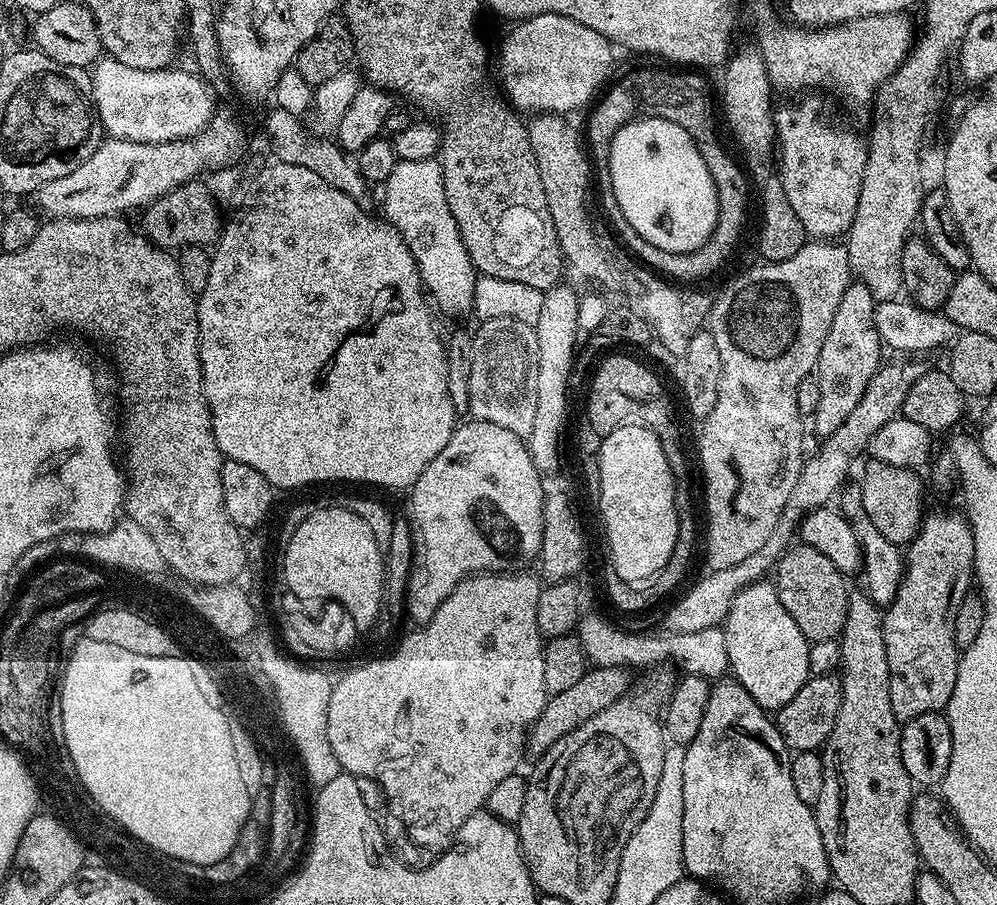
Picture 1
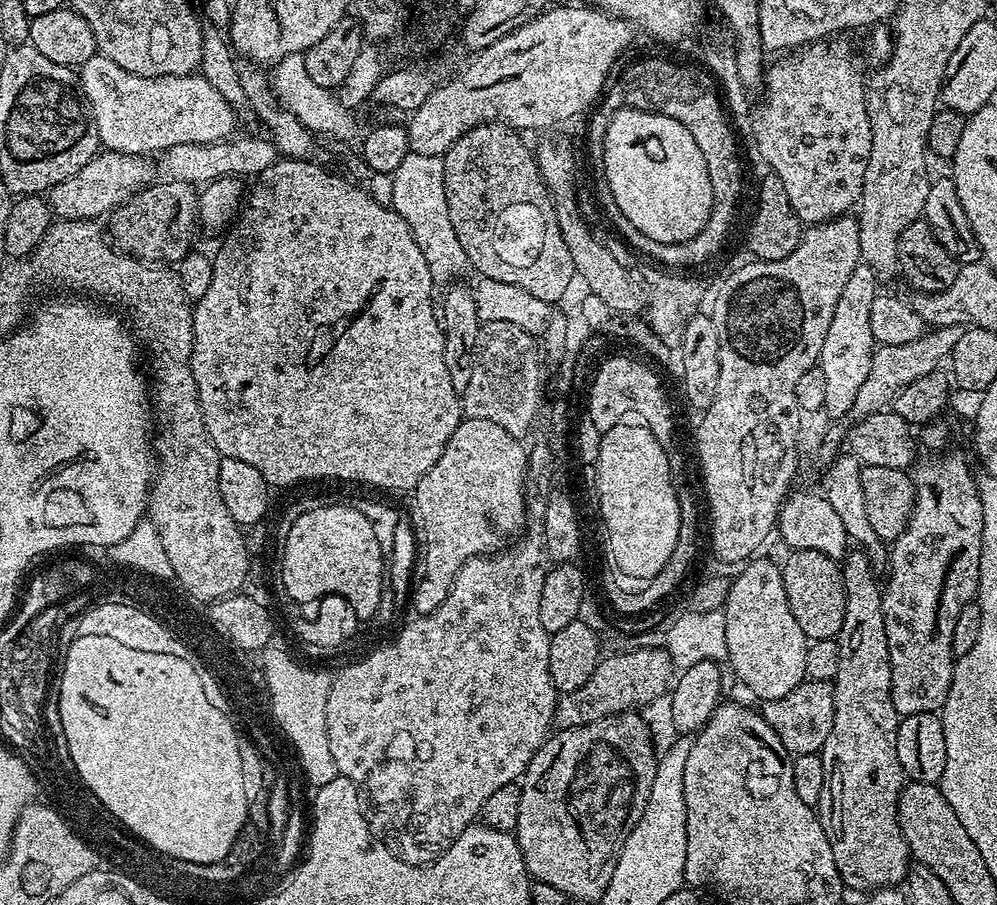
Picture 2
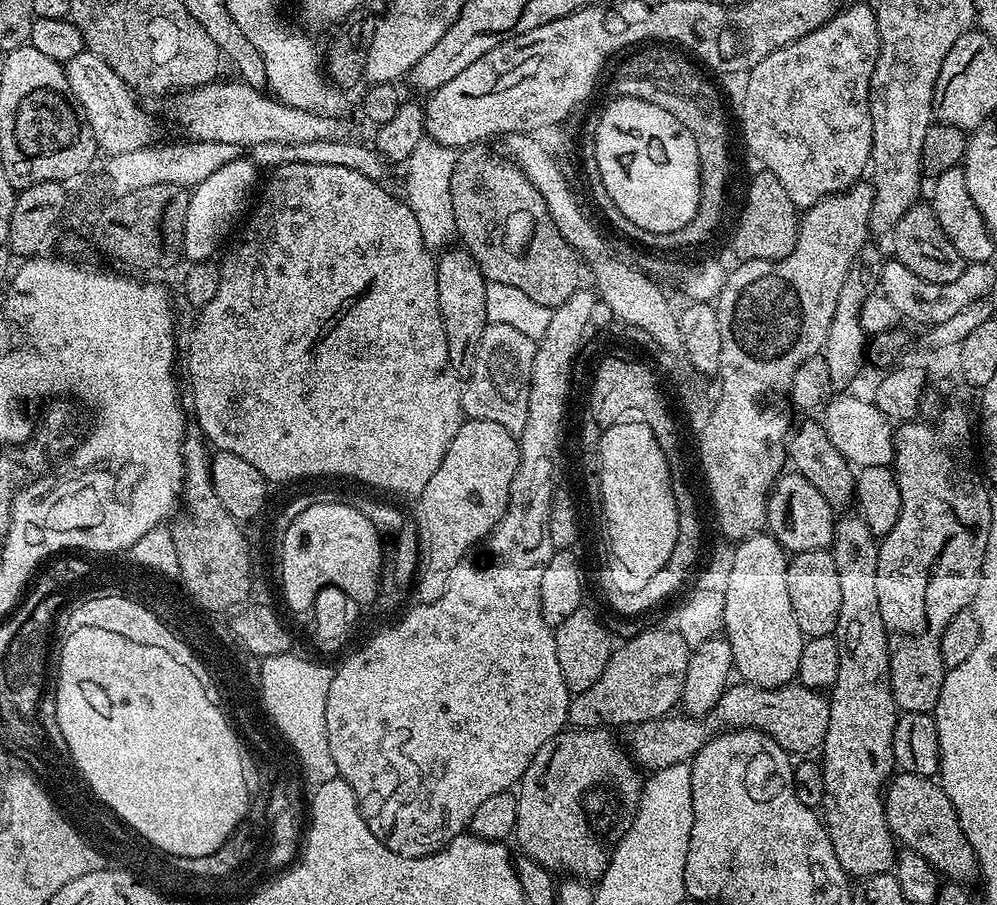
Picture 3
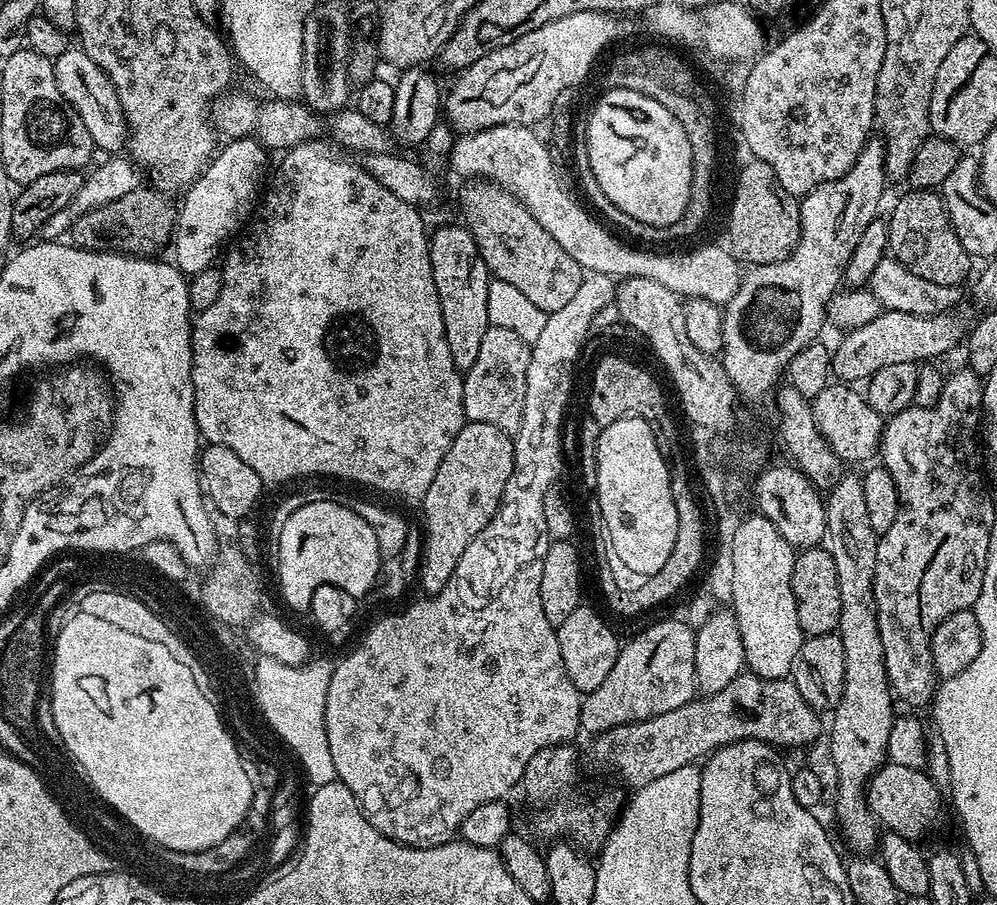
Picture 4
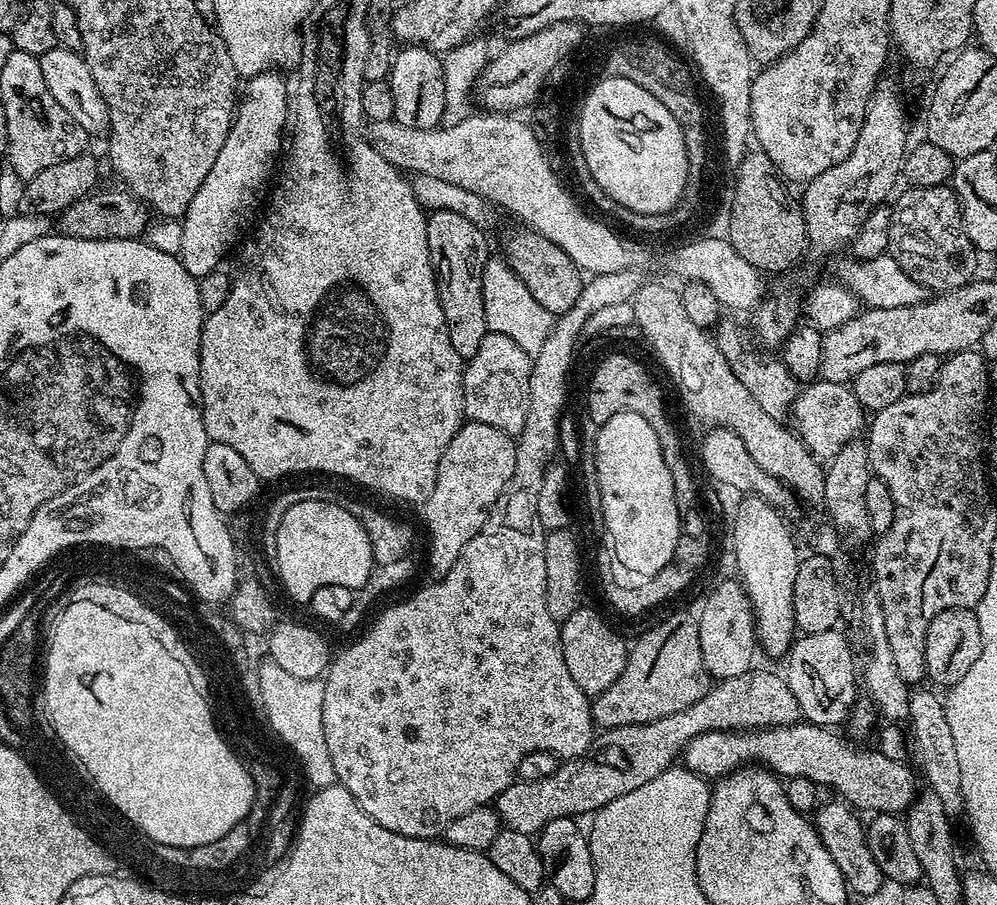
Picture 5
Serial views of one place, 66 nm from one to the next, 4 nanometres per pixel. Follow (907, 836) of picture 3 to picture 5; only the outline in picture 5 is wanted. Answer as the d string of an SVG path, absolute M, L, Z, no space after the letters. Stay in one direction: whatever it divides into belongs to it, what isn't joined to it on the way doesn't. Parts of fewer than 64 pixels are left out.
M801 722L790 728L761 728L751 732L707 732L704 736L694 738L682 753L682 764L694 774L705 778L719 778L728 775L729 772L747 765L749 762L759 762L770 772L775 772L781 778L789 776L801 776L810 778L817 786L825 789L833 788L835 795L846 804L851 804L857 810L872 808L873 813L894 812L897 814L907 813L912 801L918 795L916 788L917 773L912 773L907 768L904 760L886 758L878 750L872 752L868 748L859 748L851 739L843 740L839 731L823 724L810 724Z

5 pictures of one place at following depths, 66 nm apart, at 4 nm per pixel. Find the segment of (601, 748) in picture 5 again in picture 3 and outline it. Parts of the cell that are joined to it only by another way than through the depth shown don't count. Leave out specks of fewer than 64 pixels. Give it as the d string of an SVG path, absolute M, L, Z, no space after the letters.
M736 682L725 688L722 698L718 698L716 705L704 716L669 714L635 725L629 731L632 733L626 739L626 747L637 765L649 773L691 761L710 734L729 728L757 728L770 734L770 738L789 754L812 754L815 748L817 751L823 745L830 726L828 700L820 696L823 695L817 689L807 688L799 682L783 684L781 688L757 688L754 684Z

